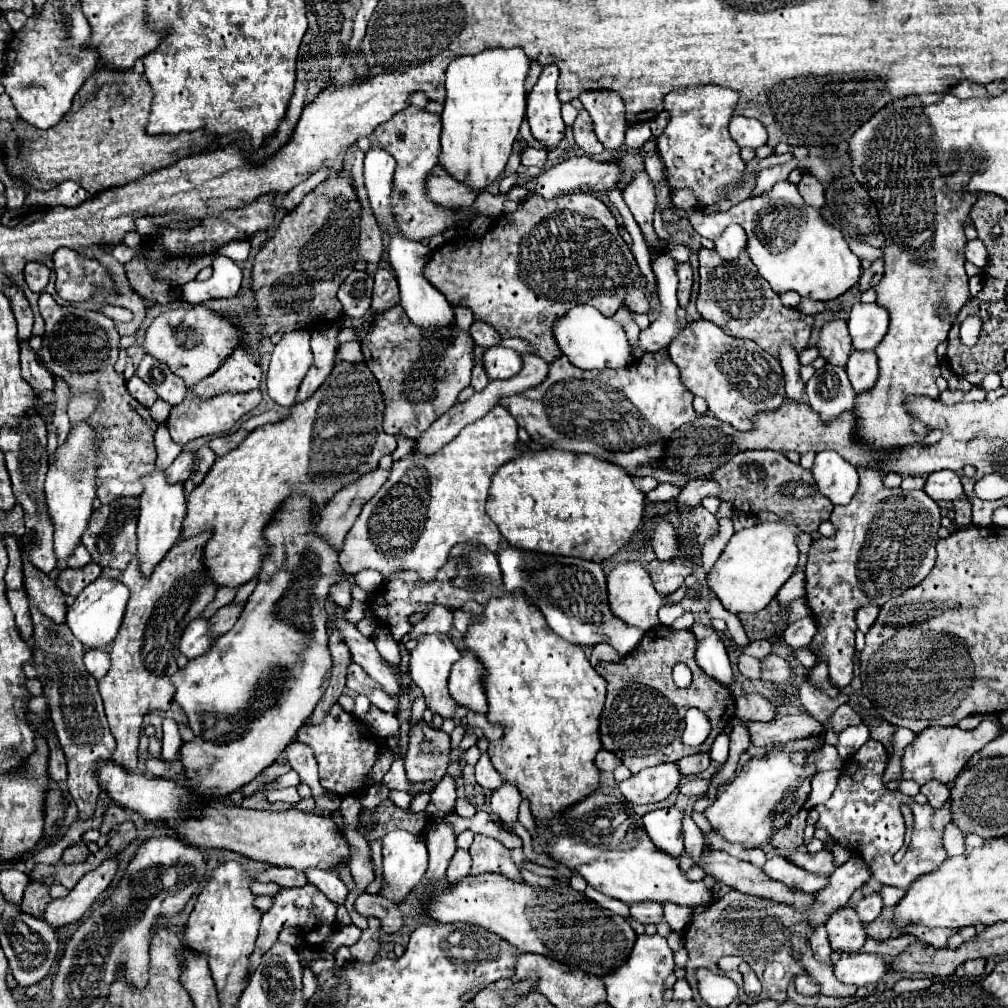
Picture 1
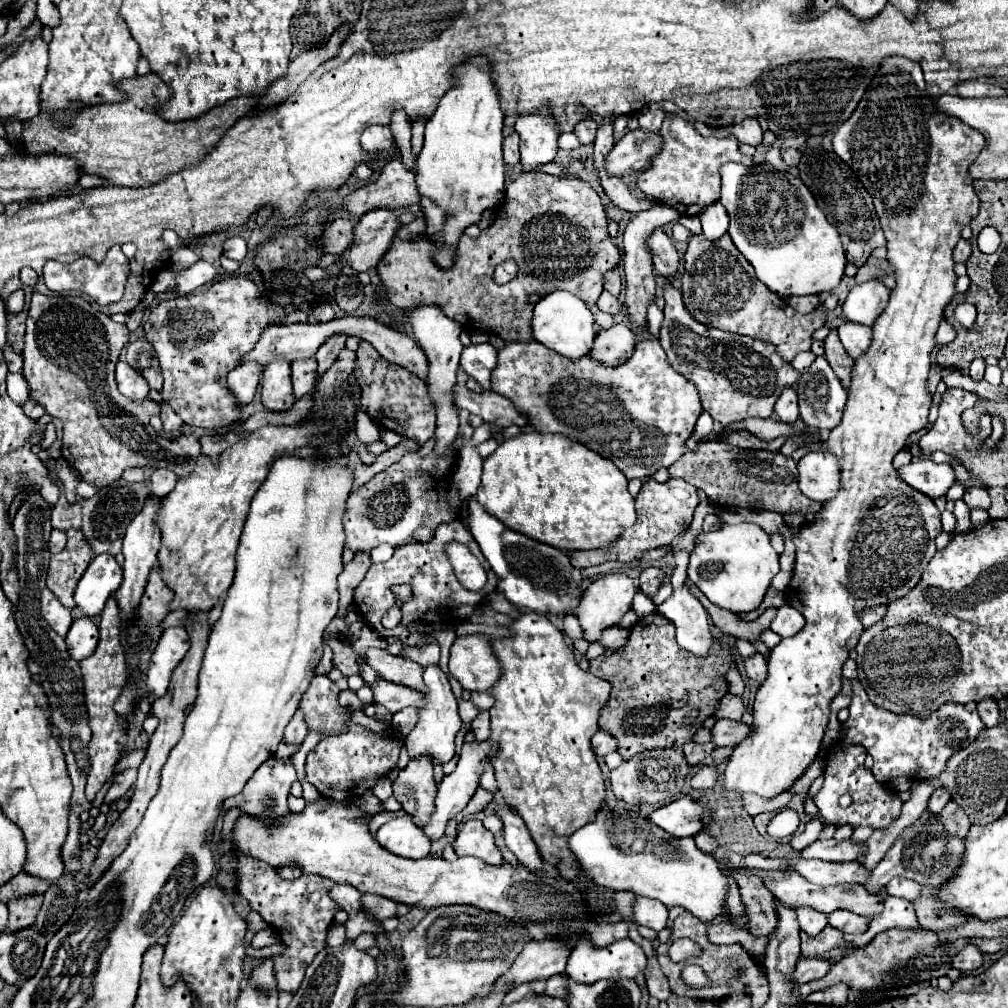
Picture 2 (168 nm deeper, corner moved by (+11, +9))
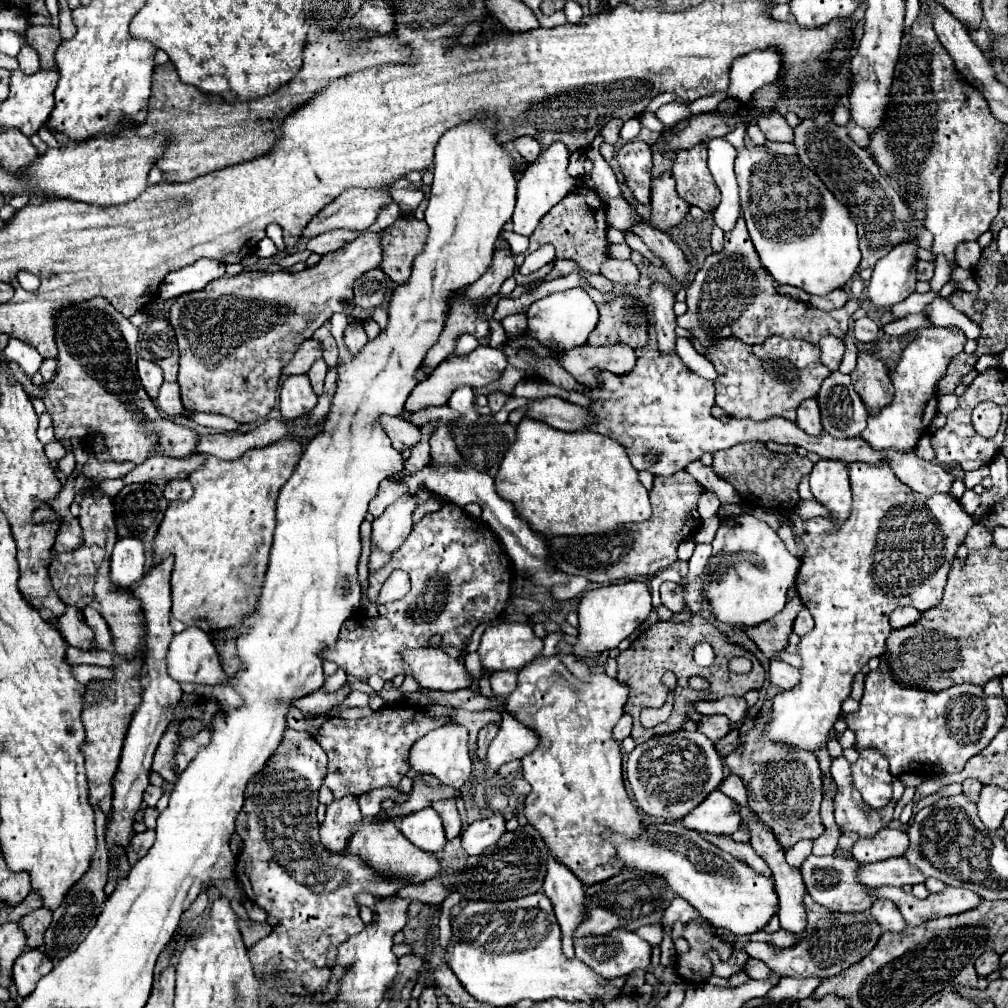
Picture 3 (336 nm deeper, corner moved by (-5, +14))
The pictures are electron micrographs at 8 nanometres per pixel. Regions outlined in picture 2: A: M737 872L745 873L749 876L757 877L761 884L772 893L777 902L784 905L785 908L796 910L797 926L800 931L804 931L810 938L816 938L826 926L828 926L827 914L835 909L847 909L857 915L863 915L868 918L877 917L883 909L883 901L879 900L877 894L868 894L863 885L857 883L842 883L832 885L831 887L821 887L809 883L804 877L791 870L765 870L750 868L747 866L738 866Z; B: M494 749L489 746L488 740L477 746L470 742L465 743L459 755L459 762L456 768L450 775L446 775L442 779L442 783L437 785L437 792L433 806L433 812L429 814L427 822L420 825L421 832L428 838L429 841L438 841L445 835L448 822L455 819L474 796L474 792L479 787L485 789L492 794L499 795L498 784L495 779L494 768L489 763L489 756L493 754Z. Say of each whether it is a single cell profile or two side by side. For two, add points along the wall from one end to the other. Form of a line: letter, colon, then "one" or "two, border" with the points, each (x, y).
A: two, border (795, 909), (804, 905), (826, 914)
B: two, border (488, 762), (483, 765), (478, 775), (479, 785)

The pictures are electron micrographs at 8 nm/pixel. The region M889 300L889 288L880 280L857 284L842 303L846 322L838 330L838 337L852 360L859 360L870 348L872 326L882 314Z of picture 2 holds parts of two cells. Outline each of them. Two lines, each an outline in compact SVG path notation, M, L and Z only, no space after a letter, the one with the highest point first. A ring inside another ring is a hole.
M880 280L857 284L842 303L844 318L851 324L874 325L889 300L889 288Z
M849 321L842 323L838 330L838 337L852 360L859 360L868 348L870 348L873 335L872 326L851 324Z

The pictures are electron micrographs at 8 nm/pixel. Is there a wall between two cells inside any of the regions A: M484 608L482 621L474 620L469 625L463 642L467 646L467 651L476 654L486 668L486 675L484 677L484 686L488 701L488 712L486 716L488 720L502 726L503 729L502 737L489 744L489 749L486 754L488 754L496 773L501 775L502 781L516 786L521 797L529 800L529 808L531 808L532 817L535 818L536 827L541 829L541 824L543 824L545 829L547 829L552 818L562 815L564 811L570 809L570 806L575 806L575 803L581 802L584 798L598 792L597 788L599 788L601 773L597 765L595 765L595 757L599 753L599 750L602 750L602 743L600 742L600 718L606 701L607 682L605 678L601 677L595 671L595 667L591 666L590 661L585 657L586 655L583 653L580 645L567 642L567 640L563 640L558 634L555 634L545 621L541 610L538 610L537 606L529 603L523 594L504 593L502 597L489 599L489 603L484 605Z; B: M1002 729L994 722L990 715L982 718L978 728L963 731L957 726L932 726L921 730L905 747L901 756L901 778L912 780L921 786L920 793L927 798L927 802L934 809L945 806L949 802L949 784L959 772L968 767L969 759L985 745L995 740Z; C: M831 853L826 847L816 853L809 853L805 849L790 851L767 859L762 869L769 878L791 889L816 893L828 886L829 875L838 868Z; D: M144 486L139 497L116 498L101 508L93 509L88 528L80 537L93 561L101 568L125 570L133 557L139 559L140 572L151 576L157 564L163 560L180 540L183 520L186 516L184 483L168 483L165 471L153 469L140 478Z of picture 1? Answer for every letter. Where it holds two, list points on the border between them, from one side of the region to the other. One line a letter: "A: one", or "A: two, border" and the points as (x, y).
A: one
B: two, border (948, 785), (930, 779), (921, 786)
C: two, border (786, 854), (785, 856), (796, 865), (813, 873), (828, 875)
D: two, border (139, 497), (135, 530), (136, 556)

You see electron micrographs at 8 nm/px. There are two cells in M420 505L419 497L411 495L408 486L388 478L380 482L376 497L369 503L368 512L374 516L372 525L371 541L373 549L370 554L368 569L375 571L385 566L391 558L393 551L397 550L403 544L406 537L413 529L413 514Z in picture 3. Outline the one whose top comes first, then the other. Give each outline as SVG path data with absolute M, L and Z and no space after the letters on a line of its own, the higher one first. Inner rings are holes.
M393 478L383 480L379 484L376 497L369 503L368 512L376 519L385 512L389 504L396 502L396 499L405 496L405 494L411 495L407 485L394 481Z
M405 494L396 499L396 502L389 504L385 512L371 522L373 549L367 564L370 571L385 566L393 551L397 550L409 536L414 525L412 515L419 505L419 497Z

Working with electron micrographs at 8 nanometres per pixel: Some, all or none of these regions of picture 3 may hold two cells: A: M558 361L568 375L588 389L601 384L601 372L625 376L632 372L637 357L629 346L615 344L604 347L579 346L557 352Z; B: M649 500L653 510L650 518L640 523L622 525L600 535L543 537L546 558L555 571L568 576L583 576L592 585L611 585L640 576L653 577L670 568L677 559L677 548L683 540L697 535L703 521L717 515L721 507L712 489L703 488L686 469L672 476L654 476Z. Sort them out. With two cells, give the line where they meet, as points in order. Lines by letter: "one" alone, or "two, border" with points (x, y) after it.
A: one
B: two, border (704, 488), (696, 503), (696, 509), (702, 521)

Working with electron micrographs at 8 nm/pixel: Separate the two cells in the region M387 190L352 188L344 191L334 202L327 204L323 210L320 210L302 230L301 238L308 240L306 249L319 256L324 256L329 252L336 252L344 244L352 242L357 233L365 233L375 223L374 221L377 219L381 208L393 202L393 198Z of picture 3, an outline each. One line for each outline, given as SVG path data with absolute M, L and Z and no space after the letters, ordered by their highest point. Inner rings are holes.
M352 188L344 191L308 222L301 238L310 240L321 233L338 229L365 233L375 223L381 208L393 202L387 190Z
M345 229L321 233L320 236L315 236L308 240L306 249L310 250L310 252L314 252L314 254L318 254L319 256L324 256L329 252L336 252L336 250L342 248L344 244L352 242L356 235L357 232Z

